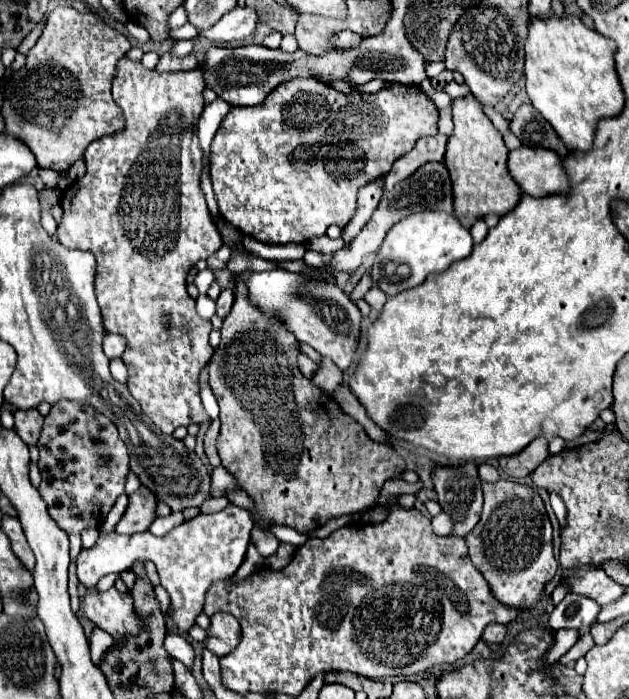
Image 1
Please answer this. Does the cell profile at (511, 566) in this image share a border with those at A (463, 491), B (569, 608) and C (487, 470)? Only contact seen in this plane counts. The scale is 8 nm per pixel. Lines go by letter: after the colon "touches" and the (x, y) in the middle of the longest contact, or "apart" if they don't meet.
A: touches (481, 510)
B: apart
C: touches (492, 482)

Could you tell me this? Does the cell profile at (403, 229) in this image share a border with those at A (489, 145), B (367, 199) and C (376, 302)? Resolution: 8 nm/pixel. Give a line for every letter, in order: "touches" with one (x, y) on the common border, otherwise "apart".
A: touches (460, 222)
B: apart
C: touches (381, 289)

